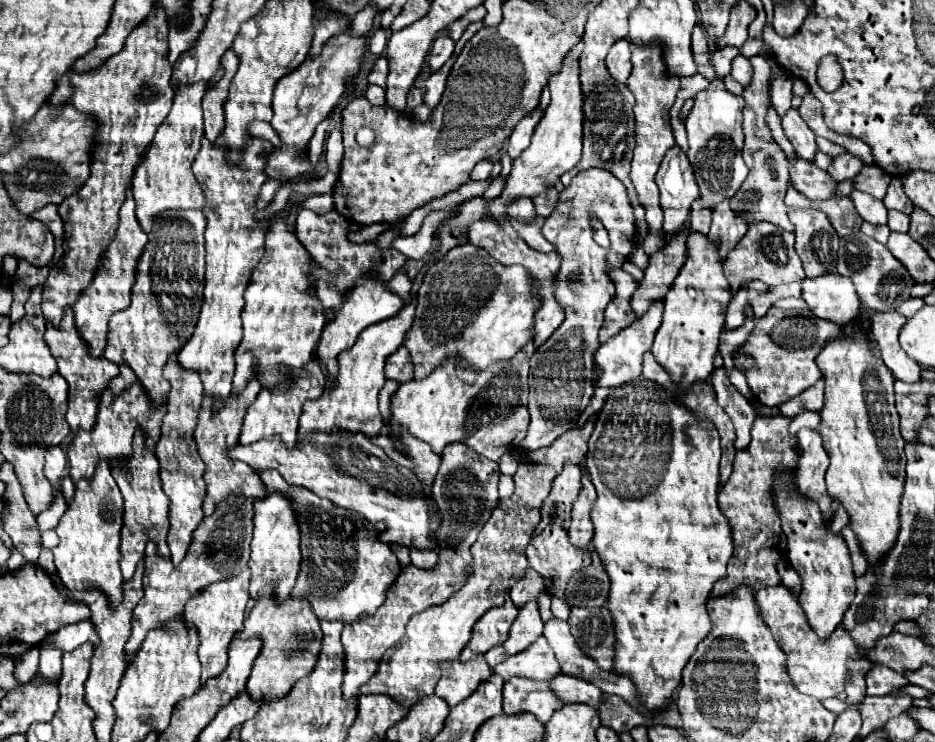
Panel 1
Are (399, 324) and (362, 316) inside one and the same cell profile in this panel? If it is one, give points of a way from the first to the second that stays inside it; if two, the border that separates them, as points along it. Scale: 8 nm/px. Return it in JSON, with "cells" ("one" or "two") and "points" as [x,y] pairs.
{"cells":"two","points":[[354,343],[357,341],[358,335],[361,335],[361,332],[366,330],[366,327],[393,317],[404,307],[404,301],[398,296]]}

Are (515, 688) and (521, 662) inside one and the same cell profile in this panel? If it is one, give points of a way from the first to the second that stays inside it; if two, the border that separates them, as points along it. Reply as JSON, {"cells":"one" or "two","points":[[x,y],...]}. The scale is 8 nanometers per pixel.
{"cells":"two","points":[[503,682],[507,682],[507,680],[513,679],[514,677],[523,677],[526,679],[533,679],[534,681],[550,680]]}

